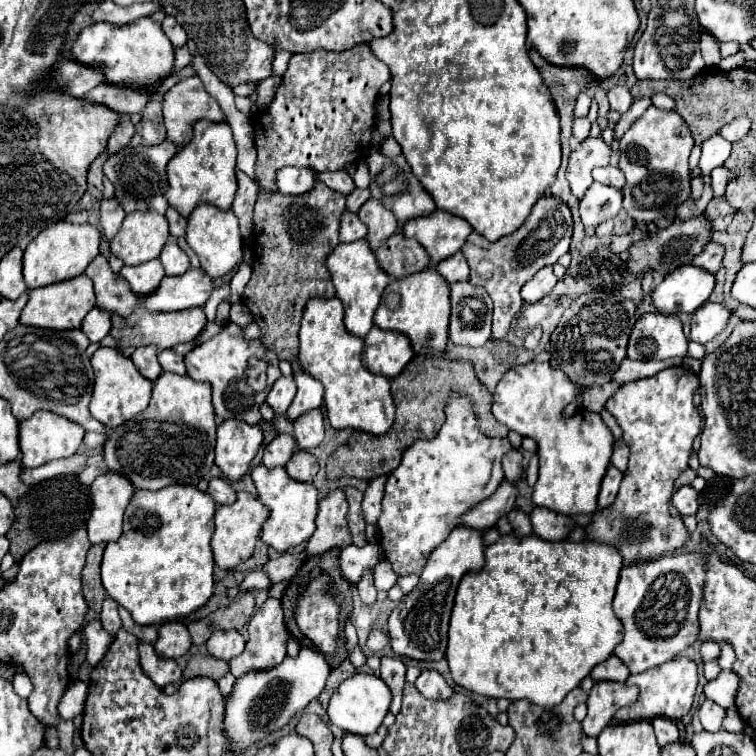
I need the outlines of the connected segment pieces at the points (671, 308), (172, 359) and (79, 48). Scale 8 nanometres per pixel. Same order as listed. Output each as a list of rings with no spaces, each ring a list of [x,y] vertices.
[[[685,265],[671,271],[651,293],[653,305],[659,313],[693,313],[711,295],[715,277],[701,267]]]
[[[161,351],[159,353],[159,363],[163,367],[163,371],[171,371],[171,373],[177,373],[177,375],[185,375],[185,363],[183,363],[183,357],[177,355],[175,351]]]
[[[141,17],[129,25],[117,27],[109,23],[93,23],[85,27],[73,43],[73,55],[83,65],[101,67],[107,81],[153,87],[159,79],[169,75],[173,67],[173,45],[161,31],[161,25],[151,17]]]

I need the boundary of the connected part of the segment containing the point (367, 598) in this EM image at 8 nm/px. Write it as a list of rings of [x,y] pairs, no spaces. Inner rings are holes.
[[[365,571],[363,579],[357,583],[357,589],[359,589],[359,597],[365,605],[373,605],[375,603],[375,597],[377,597],[377,589],[373,585],[373,571]]]

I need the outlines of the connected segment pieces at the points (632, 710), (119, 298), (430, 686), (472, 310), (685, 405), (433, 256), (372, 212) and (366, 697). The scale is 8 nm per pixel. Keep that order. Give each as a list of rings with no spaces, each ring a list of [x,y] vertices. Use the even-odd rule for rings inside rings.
[[[677,657],[671,659],[669,663],[663,663],[659,667],[653,667],[649,671],[643,671],[639,675],[629,675],[627,685],[637,685],[639,687],[639,699],[617,711],[615,721],[617,723],[629,723],[629,721],[639,721],[639,719],[653,719],[653,717],[667,717],[667,719],[681,719],[683,715],[689,713],[693,695],[697,689],[697,665],[693,659],[687,657]]]
[[[103,253],[89,263],[85,275],[93,281],[97,307],[119,315],[129,315],[135,309],[137,297],[133,295],[129,283],[119,273],[111,271]]]
[[[435,669],[421,671],[415,685],[417,685],[419,693],[425,695],[427,699],[449,699],[449,695],[453,693],[453,689],[445,681],[445,677]]]
[[[469,281],[451,285],[451,323],[449,323],[449,343],[481,347],[491,339],[491,311],[493,303],[483,287],[475,287]]]
[[[671,367],[653,377],[621,385],[605,405],[623,429],[623,441],[631,453],[617,499],[609,507],[593,513],[585,537],[613,545],[623,557],[623,565],[637,565],[677,553],[689,541],[683,519],[669,513],[669,499],[675,479],[687,469],[693,439],[701,429],[701,415],[693,405],[697,387],[699,379],[689,369]]]
[[[437,209],[433,215],[411,219],[403,225],[407,239],[417,239],[425,251],[429,251],[429,269],[435,269],[439,261],[457,253],[465,239],[471,235],[471,227],[465,219]]]
[[[377,199],[365,201],[361,205],[361,209],[359,209],[357,215],[369,227],[367,241],[369,241],[369,245],[371,245],[373,251],[377,251],[379,245],[385,239],[389,239],[397,231],[397,227],[399,227],[395,215],[389,209],[385,209],[381,203],[377,203]]]
[[[355,673],[353,677],[345,679],[335,693],[331,695],[329,701],[329,721],[331,725],[347,731],[347,733],[355,733],[355,735],[371,735],[377,731],[377,727],[381,725],[385,713],[389,711],[389,703],[391,703],[391,691],[389,687],[373,673]]]

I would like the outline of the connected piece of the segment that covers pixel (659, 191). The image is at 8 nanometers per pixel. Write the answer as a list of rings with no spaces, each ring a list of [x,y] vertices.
[[[651,105],[633,125],[631,129],[621,137],[621,159],[619,159],[619,169],[625,173],[625,187],[623,187],[623,207],[629,213],[629,217],[637,223],[653,223],[659,217],[671,219],[675,217],[675,211],[679,205],[683,205],[689,195],[691,195],[691,173],[687,167],[687,159],[693,149],[693,137],[689,135],[689,125],[677,111],[665,111],[657,109]]]

